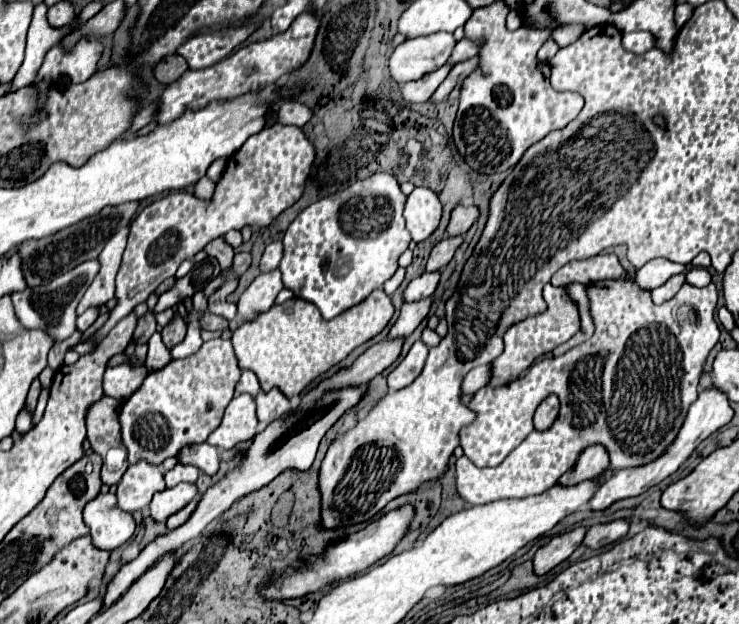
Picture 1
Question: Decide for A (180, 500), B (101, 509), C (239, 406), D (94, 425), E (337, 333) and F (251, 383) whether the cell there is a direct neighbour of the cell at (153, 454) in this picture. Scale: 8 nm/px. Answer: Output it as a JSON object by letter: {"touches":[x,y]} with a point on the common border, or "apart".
{"A":"apart","B":"apart","C":{"touches":[222,417]},"D":{"touches":[119,426]},"E":{"touches":[235,355]},"F":{"touches":[237,381]}}

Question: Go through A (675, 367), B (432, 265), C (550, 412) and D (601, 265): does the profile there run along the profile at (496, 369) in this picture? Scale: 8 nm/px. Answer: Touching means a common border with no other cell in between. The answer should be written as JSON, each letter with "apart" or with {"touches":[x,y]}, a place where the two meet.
{"A":{"touches":[519,376]},"B":"apart","C":"apart","D":{"touches":[558,284]}}

